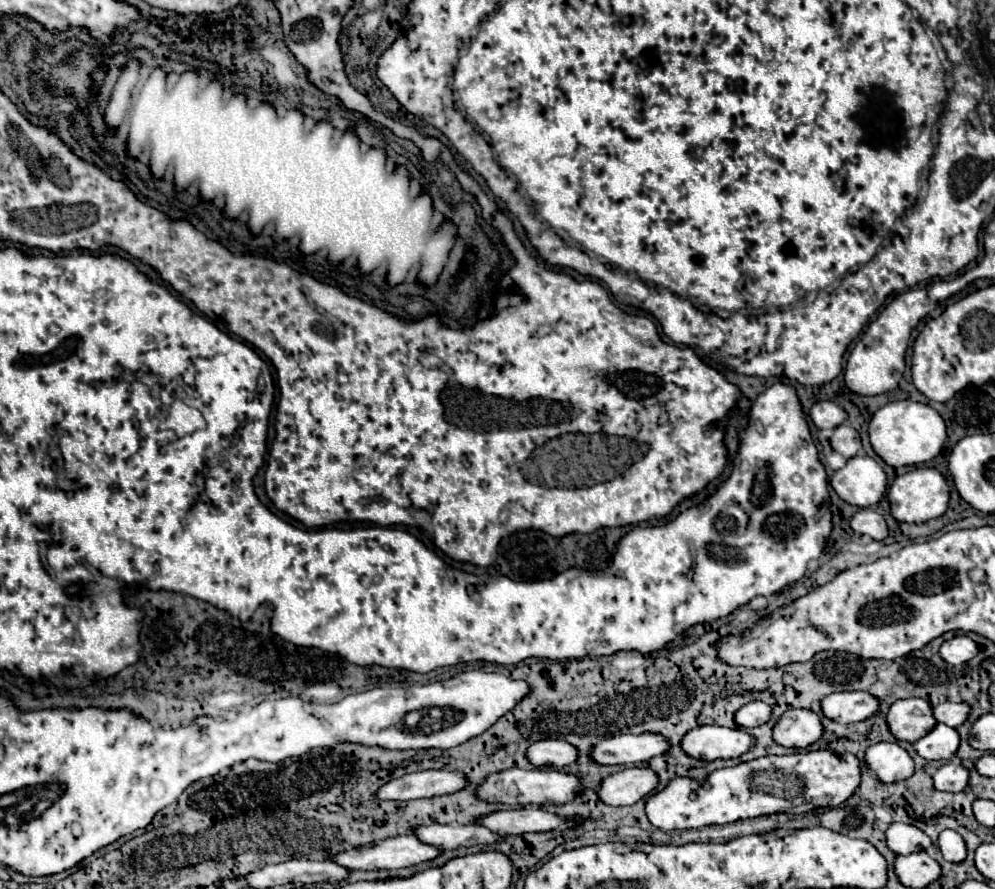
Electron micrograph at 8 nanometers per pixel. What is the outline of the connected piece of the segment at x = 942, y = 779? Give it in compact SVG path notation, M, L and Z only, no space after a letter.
M949 761L937 769L933 781L939 791L963 791L969 783L969 771L961 763L955 765Z

